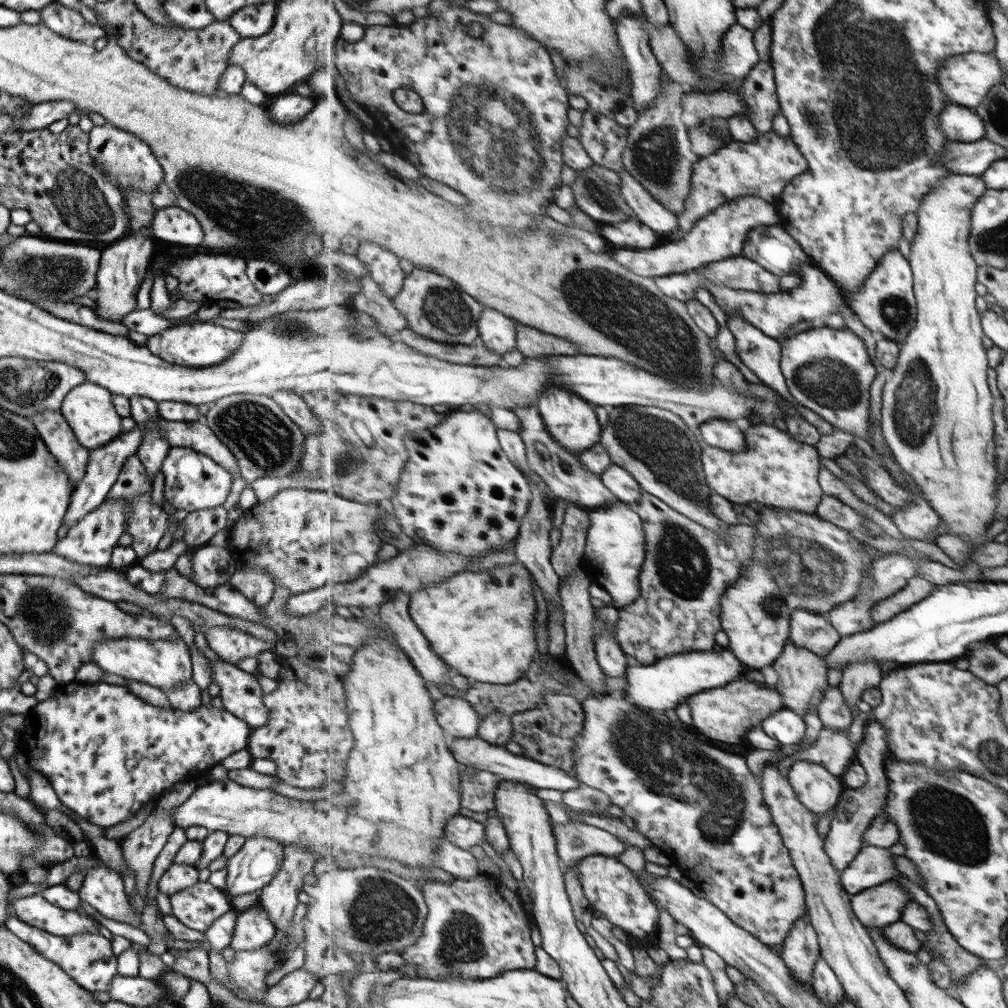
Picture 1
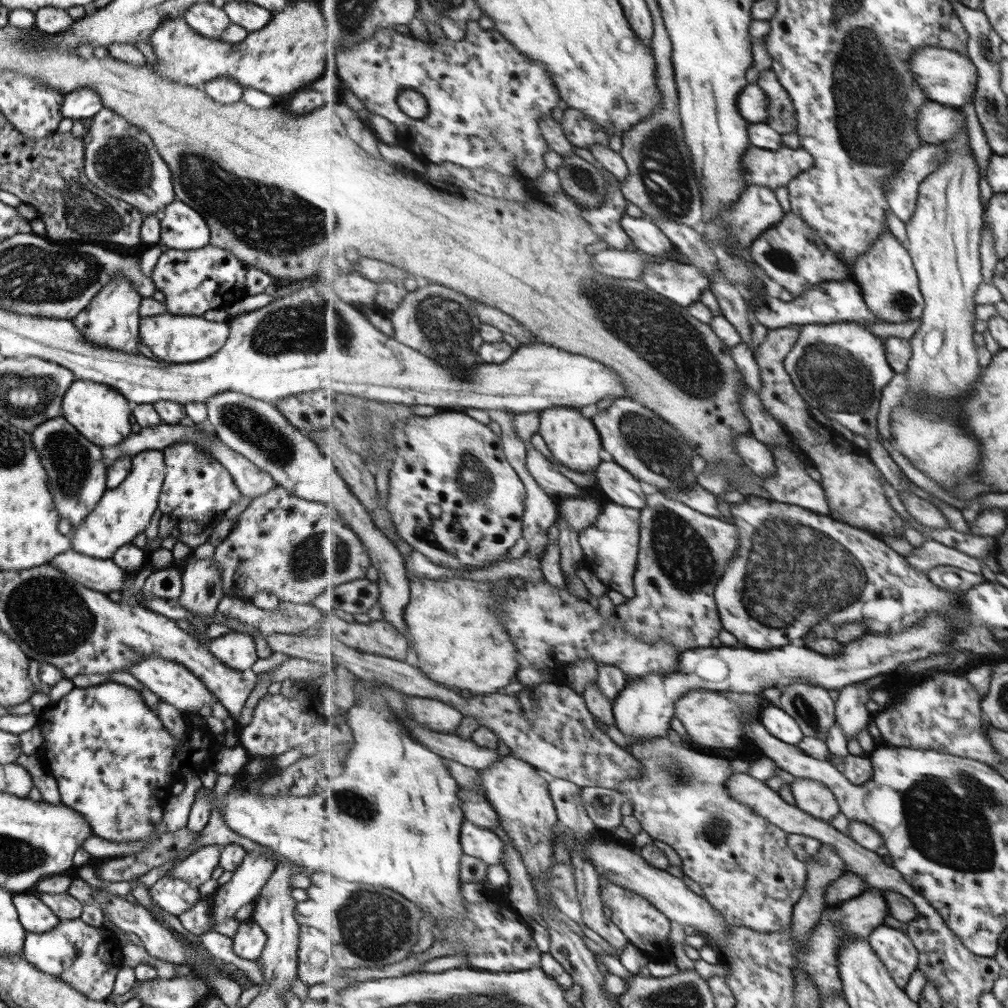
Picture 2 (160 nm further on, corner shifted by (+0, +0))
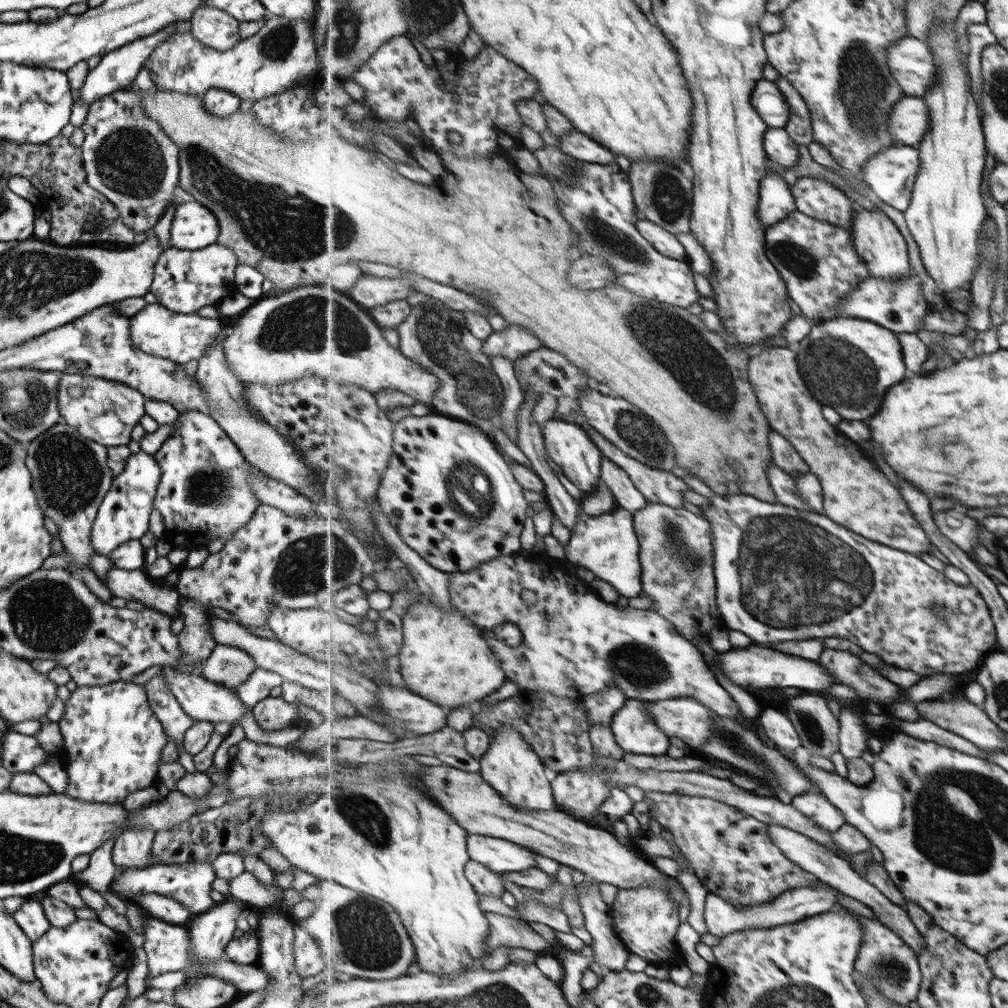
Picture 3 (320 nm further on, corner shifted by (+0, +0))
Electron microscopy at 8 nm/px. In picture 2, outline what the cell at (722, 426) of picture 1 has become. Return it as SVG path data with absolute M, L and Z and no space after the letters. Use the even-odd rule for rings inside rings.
M744 434L736 438L736 449L745 460L746 466L763 478L776 474L777 465L774 452L754 435Z

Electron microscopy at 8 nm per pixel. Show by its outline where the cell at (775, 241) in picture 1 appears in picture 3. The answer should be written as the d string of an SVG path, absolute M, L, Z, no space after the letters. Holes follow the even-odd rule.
M792 212L765 232L766 253L788 284L788 293L811 323L838 317L836 310L871 271L857 250L852 232L804 212Z

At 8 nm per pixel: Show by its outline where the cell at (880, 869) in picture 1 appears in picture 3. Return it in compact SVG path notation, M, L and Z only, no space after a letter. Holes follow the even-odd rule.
M801 887L785 891L772 903L760 904L754 907L738 907L726 901L717 893L708 893L706 900L705 918L709 932L723 938L737 932L738 930L749 930L750 928L773 928L782 924L799 923L811 916L831 911L837 904L836 888L825 889L815 887Z

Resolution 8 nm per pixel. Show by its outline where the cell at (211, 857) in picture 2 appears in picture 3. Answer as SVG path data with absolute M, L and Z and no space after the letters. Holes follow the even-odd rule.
M185 862L169 865L159 865L141 868L122 868L116 872L111 882L109 890L128 901L135 901L140 894L154 892L162 894L176 900L179 904L184 904L190 912L190 916L203 914L211 909L215 903L209 897L211 882L215 878L215 873L211 863L203 862Z

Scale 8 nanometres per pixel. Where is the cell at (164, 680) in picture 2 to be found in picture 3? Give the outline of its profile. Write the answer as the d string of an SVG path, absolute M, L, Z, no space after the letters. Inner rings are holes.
M163 667L160 677L163 677L168 684L171 694L179 703L183 713L195 721L208 721L209 723L225 722L230 727L241 725L241 717L245 715L247 707L239 700L235 690L227 689L217 683L206 681L202 676L187 674L180 670L172 670Z

